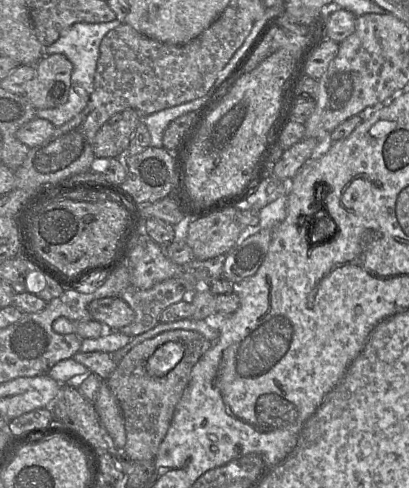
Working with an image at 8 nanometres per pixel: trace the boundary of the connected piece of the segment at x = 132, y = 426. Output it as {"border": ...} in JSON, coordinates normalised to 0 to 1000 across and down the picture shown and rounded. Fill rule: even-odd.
{"border":[[[403,678],[320,713],[262,775],[259,785],[281,809],[303,857],[308,908],[301,924],[325,945],[377,943],[416,875],[430,830],[462,785],[467,760],[516,709],[518,703],[482,678]],[[416,699],[447,707],[450,727],[443,740],[396,773],[367,770],[357,760],[362,736],[386,711]]]}

